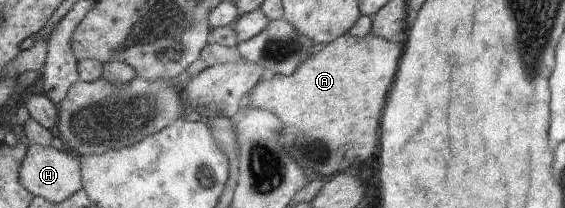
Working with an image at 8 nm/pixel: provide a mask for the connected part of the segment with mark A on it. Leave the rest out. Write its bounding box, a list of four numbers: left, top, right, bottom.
[245,32,402,176]

